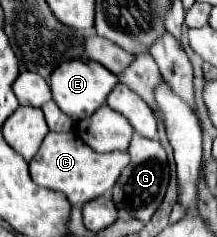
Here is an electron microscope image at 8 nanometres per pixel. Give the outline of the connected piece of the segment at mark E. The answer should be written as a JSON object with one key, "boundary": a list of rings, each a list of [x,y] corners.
{"boundary":[[[73,59],[73,61],[63,61],[49,79],[53,101],[67,113],[71,119],[79,121],[85,117],[91,117],[107,99],[107,95],[113,91],[113,87],[119,83],[117,75],[113,75],[109,69],[103,65],[89,61],[89,59]]]}

